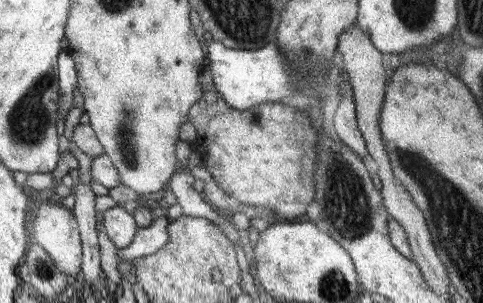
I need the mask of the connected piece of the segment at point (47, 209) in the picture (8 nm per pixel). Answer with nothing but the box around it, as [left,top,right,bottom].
[29,198,82,285]

